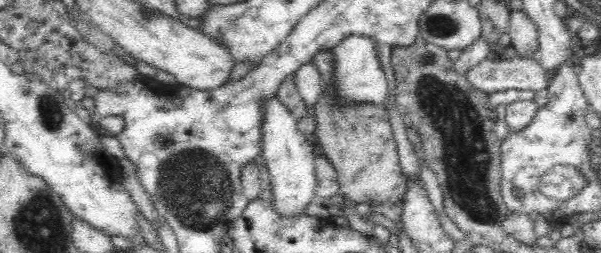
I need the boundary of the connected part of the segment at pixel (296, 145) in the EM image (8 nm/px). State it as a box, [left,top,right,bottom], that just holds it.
[262,99,317,214]

